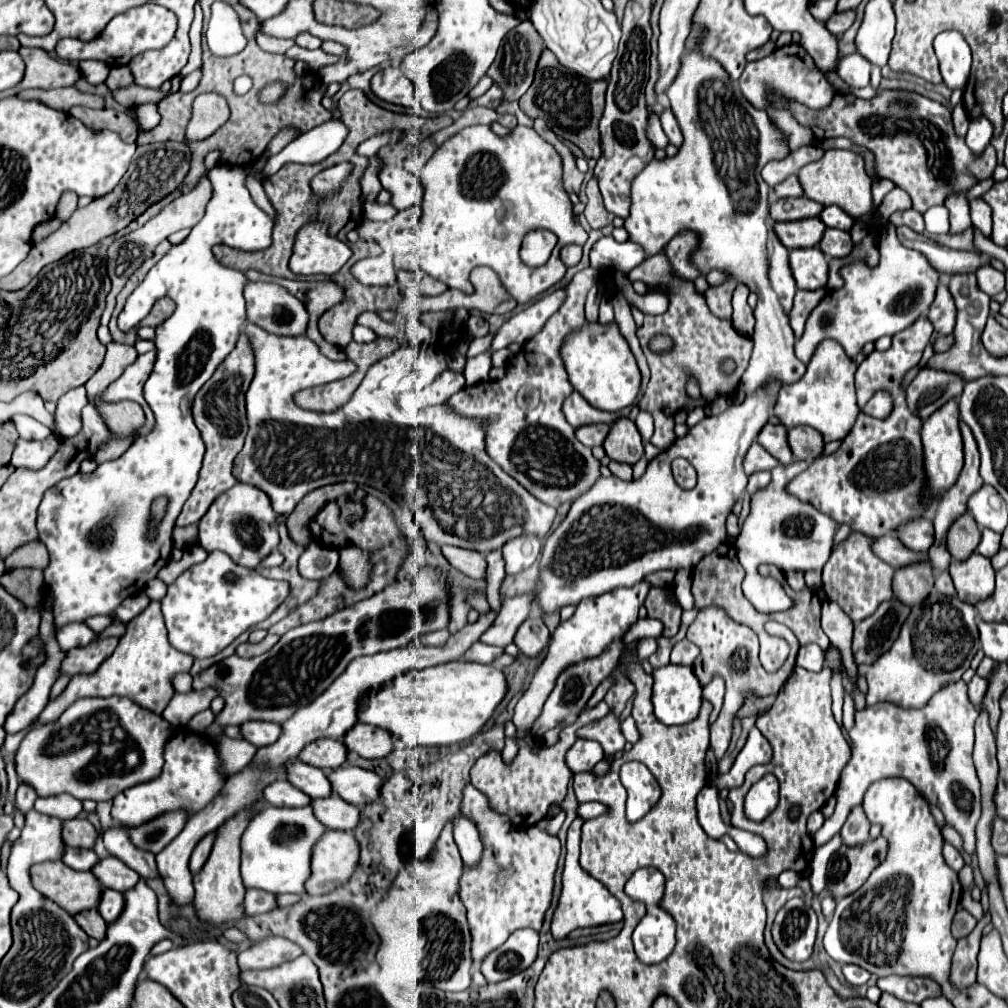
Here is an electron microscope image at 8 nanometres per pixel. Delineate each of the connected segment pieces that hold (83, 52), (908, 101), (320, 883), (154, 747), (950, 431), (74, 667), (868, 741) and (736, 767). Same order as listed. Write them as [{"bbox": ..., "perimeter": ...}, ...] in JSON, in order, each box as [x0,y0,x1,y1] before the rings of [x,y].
[{"bbox":[56,3,178,67],"perimeter":[[[146,3],[146,5],[134,7],[134,9],[128,9],[126,13],[116,15],[106,25],[106,29],[90,43],[84,43],[78,39],[60,39],[56,45],[56,53],[60,59],[66,59],[66,61],[96,59],[96,61],[104,61],[108,67],[120,67],[120,65],[128,65],[130,59],[136,57],[138,53],[166,47],[176,33],[176,25],[178,21],[172,11],[154,3]]]},{"bbox":[796,89,996,213],"perimeter":[[[878,89],[876,97],[870,101],[848,101],[848,95],[834,95],[832,105],[812,111],[804,109],[804,113],[798,113],[796,119],[804,125],[808,125],[814,131],[814,137],[818,141],[826,137],[846,137],[858,147],[866,147],[874,153],[874,169],[880,179],[890,179],[896,187],[904,189],[914,203],[914,209],[918,213],[926,213],[934,205],[944,205],[946,197],[966,191],[984,177],[992,177],[992,171],[996,167],[996,151],[992,145],[986,147],[984,153],[974,155],[968,145],[964,143],[964,137],[958,137],[952,125],[952,111],[936,103],[920,93],[914,91],[902,91],[902,89]]]},{"bbox":[304,831,360,895],"perimeter":[[[326,831],[312,849],[312,877],[304,883],[308,895],[324,895],[350,879],[360,855],[350,831]]]},{"bbox":[16,697,172,801],"perimeter":[[[126,697],[78,699],[56,721],[48,725],[36,725],[28,731],[16,753],[16,775],[18,781],[30,785],[38,797],[68,793],[82,801],[112,801],[116,793],[160,775],[164,765],[164,745],[170,735],[172,725],[168,721],[162,721],[160,715],[138,707]]]},{"bbox":[922,401,964,493],"perimeter":[[[948,401],[946,405],[942,405],[936,413],[932,413],[924,425],[922,425],[922,443],[924,443],[924,467],[928,473],[928,489],[932,489],[932,493],[946,493],[950,489],[950,485],[956,481],[956,477],[960,475],[960,469],[964,465],[964,453],[962,453],[962,435],[960,435],[960,427],[958,427],[958,403],[956,401]]]},{"bbox":[60,639,118,675],"perimeter":[[[94,639],[86,647],[76,647],[72,651],[66,651],[66,657],[60,665],[60,675],[80,675],[80,673],[94,673],[104,659],[110,657],[110,653],[116,649],[118,639]]]},{"bbox":[816,681,980,855],"perimeter":[[[956,681],[952,685],[946,685],[944,689],[936,691],[928,705],[924,705],[924,709],[900,709],[898,705],[892,703],[884,703],[884,705],[872,705],[866,707],[864,711],[856,711],[856,723],[854,727],[848,731],[848,739],[850,739],[850,761],[848,767],[842,769],[840,781],[838,781],[838,789],[836,789],[836,811],[830,819],[824,821],[824,825],[816,831],[816,845],[824,845],[826,841],[830,841],[844,825],[848,813],[852,807],[862,803],[862,797],[866,793],[868,787],[874,781],[886,779],[886,777],[904,777],[908,779],[932,805],[938,805],[940,811],[944,813],[944,819],[962,835],[964,839],[964,849],[968,855],[974,853],[974,827],[976,821],[980,819],[980,781],[972,763],[972,747],[974,747],[974,725],[978,719],[978,709],[976,705],[970,703],[968,695],[966,695],[966,683],[964,681]]]},{"bbox":[712,727,772,790],"perimeter":[[[754,727],[752,733],[748,735],[748,741],[746,745],[742,747],[742,751],[738,753],[736,761],[732,763],[730,771],[724,773],[724,775],[715,774],[712,777],[712,782],[718,790],[722,789],[721,783],[724,780],[726,787],[732,789],[732,787],[740,787],[744,783],[744,775],[750,767],[754,765],[764,765],[772,759],[772,747],[770,743],[764,739],[764,735]]]}]

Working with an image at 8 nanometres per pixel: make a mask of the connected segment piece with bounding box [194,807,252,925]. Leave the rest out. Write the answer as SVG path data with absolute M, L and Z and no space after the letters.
M244 807L242 811L228 817L224 825L220 825L220 829L216 831L216 841L208 861L204 863L200 873L194 875L194 905L198 909L198 917L210 921L212 925L218 925L224 921L234 923L240 917L244 917L244 911L242 911L244 885L240 877L240 837L248 827L250 817L252 817L252 807Z

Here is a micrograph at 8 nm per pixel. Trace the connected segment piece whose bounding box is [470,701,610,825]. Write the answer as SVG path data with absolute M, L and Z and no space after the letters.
M600 701L594 709L580 715L576 719L576 723L564 727L560 731L560 739L552 747L540 745L540 749L534 753L526 743L522 743L516 757L510 763L504 763L500 751L484 753L470 769L472 785L476 785L476 789L484 791L490 799L490 805L494 809L498 809L500 813L508 815L514 825L536 825L542 817L548 815L548 809L554 803L562 803L562 799L566 797L566 787L572 777L572 771L566 767L564 755L576 741L576 729L586 723L592 723L594 719L604 717L608 711L610 711L610 707L604 701Z

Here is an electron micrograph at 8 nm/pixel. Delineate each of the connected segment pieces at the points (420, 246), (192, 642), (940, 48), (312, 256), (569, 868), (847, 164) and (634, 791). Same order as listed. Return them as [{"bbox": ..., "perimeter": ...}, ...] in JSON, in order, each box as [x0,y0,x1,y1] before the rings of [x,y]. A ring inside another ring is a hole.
[{"bbox":[390,125,588,303],"perimeter":[[[486,125],[466,127],[436,149],[436,153],[424,165],[420,181],[424,185],[424,215],[414,229],[390,235],[394,267],[424,271],[448,287],[460,289],[464,293],[468,293],[470,287],[470,271],[478,265],[486,265],[500,275],[504,287],[518,303],[528,303],[564,277],[566,265],[560,261],[560,249],[568,243],[583,245],[588,237],[582,225],[574,223],[572,219],[572,203],[562,187],[562,165],[556,149],[542,141],[540,135],[530,127],[518,125],[508,137],[498,137]],[[536,229],[552,231],[558,237],[558,245],[554,247],[548,263],[532,269],[520,261],[518,251],[520,239],[524,239],[528,231]]]},{"bbox":[160,551,290,659],"perimeter":[[[212,551],[206,561],[186,569],[172,585],[168,585],[168,591],[164,595],[164,599],[160,601],[162,605],[162,613],[166,619],[166,629],[168,629],[168,641],[174,649],[192,655],[194,659],[204,659],[204,657],[212,657],[218,651],[222,651],[226,645],[230,645],[240,633],[244,633],[246,629],[258,625],[260,621],[264,621],[272,611],[278,609],[278,605],[290,595],[290,585],[288,581],[274,581],[274,579],[266,579],[260,573],[256,573],[254,569],[246,569],[236,565],[226,553],[220,551]],[[228,573],[234,575],[234,579],[226,579]]]},{"bbox":[934,31,970,89],"perimeter":[[[956,31],[940,33],[934,39],[934,51],[940,61],[944,83],[950,89],[962,89],[970,75],[970,49],[964,37]]]},{"bbox":[290,225,350,275],"perimeter":[[[306,225],[300,229],[290,259],[296,275],[334,275],[350,257],[350,247],[326,233],[324,225]]]},{"bbox":[550,819,622,941],"perimeter":[[[574,819],[570,829],[568,829],[568,841],[566,841],[566,861],[564,861],[564,871],[562,871],[562,893],[558,899],[558,905],[554,909],[552,915],[552,923],[550,923],[550,933],[556,941],[568,937],[568,933],[572,933],[574,929],[584,929],[584,927],[598,927],[598,925],[608,925],[608,923],[618,923],[622,921],[622,909],[620,909],[620,901],[606,889],[604,883],[600,883],[598,879],[592,879],[590,873],[586,873],[580,863],[580,827],[582,827],[582,819]]]},{"bbox":[798,149,872,217],"perimeter":[[[828,149],[822,159],[804,165],[798,173],[804,197],[828,207],[838,205],[850,217],[862,217],[872,211],[872,179],[864,169],[864,159],[848,149]]]},{"bbox":[620,762,660,823],"perimeter":[[[627,762],[620,769],[620,779],[628,791],[626,819],[636,823],[660,799],[660,785],[654,775],[640,762]]]}]

